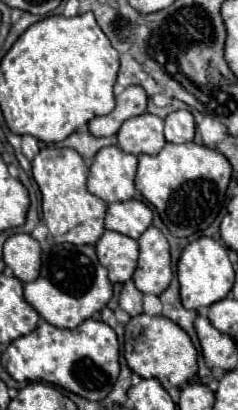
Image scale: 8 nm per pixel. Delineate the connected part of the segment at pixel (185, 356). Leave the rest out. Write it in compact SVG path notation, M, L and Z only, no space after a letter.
M140 313L128 321L124 333L124 357L134 373L144 379L158 379L164 389L184 387L198 371L197 351L188 333L162 315Z

